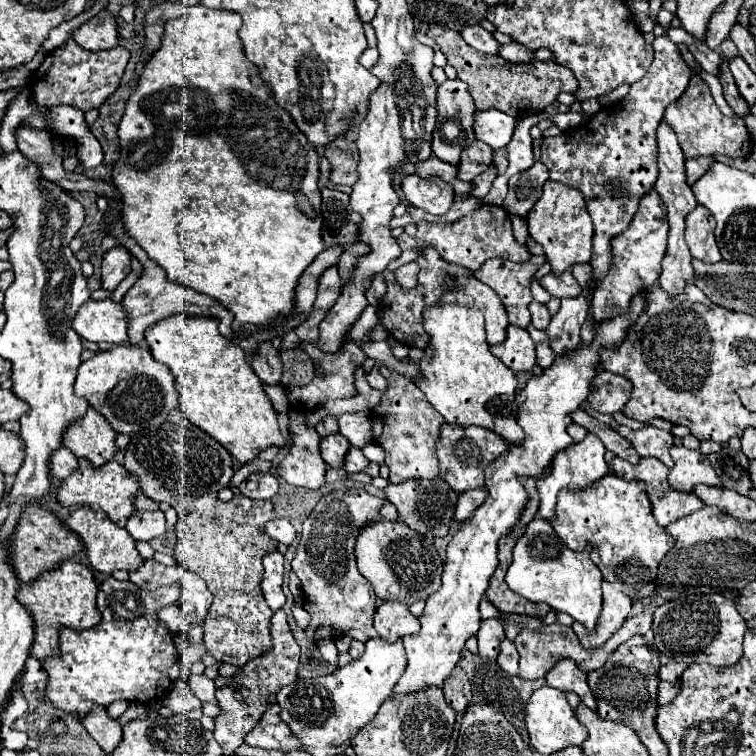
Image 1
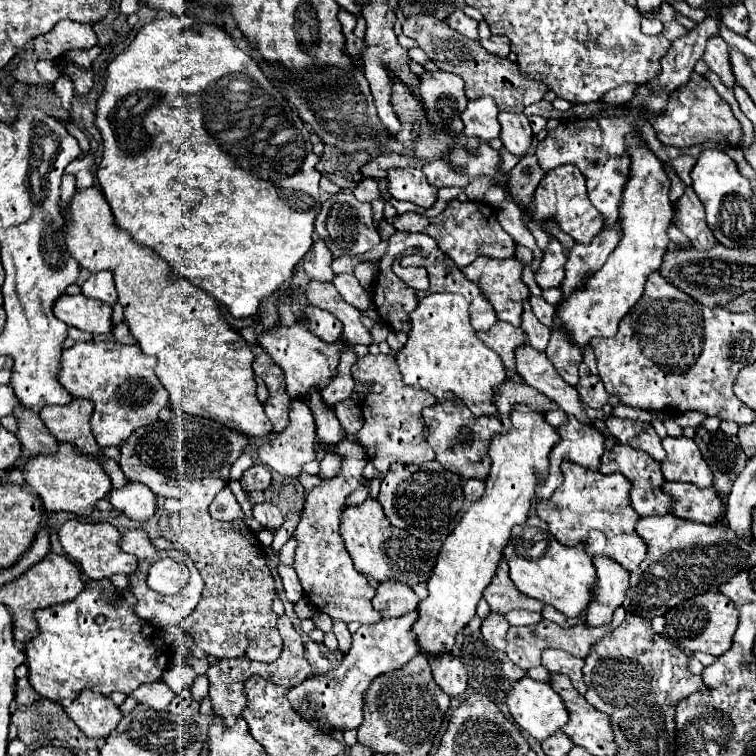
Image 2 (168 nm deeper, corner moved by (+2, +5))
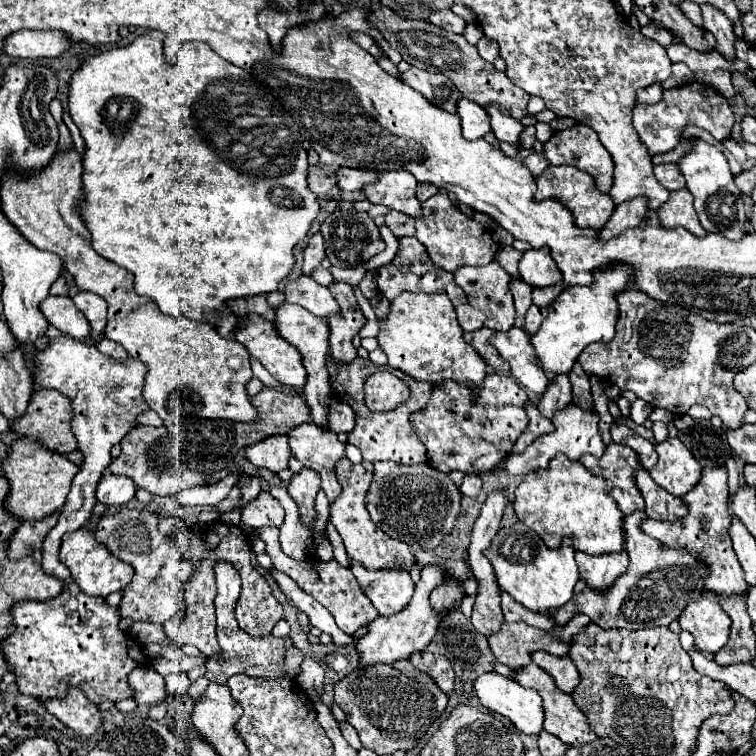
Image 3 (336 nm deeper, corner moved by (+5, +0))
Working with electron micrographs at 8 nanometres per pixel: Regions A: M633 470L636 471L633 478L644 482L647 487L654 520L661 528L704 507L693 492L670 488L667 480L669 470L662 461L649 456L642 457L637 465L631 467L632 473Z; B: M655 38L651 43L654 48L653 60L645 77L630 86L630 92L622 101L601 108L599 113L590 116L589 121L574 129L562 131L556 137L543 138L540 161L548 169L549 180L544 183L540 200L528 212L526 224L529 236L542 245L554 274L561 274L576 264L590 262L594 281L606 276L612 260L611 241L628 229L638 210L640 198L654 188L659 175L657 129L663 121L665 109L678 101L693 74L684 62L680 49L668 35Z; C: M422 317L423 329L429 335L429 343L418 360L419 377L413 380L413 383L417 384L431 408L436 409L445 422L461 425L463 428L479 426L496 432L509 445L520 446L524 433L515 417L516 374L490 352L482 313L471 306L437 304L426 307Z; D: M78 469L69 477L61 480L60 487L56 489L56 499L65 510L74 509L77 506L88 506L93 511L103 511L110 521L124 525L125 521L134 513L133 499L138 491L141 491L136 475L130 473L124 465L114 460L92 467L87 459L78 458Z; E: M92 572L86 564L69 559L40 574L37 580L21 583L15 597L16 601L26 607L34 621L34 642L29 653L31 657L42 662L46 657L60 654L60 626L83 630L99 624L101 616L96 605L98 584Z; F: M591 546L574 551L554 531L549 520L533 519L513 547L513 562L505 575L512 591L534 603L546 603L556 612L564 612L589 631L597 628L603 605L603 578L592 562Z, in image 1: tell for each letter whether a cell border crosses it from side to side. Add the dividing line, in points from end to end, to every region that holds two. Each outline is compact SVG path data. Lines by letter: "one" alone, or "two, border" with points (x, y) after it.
A: one
B: two, border (549, 180), (556, 180), (574, 186), (581, 193), (593, 227), (590, 261)
C: one
D: one
E: one
F: one

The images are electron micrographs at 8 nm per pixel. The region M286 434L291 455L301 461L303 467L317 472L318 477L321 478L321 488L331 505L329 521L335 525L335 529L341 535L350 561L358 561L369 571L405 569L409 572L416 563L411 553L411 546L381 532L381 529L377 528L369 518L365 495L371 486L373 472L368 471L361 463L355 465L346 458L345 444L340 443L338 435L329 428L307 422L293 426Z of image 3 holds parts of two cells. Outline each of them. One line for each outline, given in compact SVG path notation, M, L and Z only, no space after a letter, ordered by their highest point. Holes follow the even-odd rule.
M312 422L297 424L286 434L291 455L301 461L303 467L317 472L328 501L334 501L342 491L334 466L338 458L346 457L345 444L339 442L334 431Z
M346 457L338 458L334 472L342 491L337 498L334 498L334 501L330 502L329 521L335 525L335 529L341 535L350 561L358 561L362 567L369 569L369 571L405 569L409 572L413 564L416 563L416 559L411 553L411 546L381 532L381 529L377 528L377 525L374 525L369 518L365 505L365 495L371 486L373 472L368 471L361 463L355 465Z

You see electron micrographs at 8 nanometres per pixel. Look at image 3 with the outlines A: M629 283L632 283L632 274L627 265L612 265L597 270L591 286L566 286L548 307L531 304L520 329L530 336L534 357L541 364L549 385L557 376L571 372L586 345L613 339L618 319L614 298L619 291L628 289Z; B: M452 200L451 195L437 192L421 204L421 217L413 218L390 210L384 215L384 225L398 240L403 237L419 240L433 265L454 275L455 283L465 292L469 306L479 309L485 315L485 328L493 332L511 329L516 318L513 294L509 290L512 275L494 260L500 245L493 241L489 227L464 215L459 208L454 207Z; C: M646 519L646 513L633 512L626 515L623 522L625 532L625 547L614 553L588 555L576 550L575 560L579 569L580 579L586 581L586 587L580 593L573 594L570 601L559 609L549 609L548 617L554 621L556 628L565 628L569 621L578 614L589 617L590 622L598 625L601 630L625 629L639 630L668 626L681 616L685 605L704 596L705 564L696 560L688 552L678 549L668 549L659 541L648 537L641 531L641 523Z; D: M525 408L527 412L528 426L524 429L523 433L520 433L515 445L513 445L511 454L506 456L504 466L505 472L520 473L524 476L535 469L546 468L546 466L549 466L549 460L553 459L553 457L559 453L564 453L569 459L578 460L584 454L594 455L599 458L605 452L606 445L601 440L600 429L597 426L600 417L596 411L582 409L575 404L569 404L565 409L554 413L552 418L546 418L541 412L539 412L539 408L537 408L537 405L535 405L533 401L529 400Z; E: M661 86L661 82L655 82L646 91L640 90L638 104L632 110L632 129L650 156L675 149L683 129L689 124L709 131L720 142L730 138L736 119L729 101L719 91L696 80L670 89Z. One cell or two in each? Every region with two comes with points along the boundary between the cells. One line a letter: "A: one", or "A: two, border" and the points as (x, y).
A: two, border (548, 307), (547, 313), (540, 325), (534, 333), (529, 335)
B: two, border (493, 260), (482, 265), (460, 266), (452, 273)
C: two, border (625, 547), (628, 557), (628, 564), (625, 570), (607, 588), (597, 589), (587, 586)
D: two, border (550, 418), (553, 426), (550, 432), (535, 438), (521, 452), (513, 452), (511, 454)
E: two, border (663, 89), (661, 98), (657, 102), (638, 104)

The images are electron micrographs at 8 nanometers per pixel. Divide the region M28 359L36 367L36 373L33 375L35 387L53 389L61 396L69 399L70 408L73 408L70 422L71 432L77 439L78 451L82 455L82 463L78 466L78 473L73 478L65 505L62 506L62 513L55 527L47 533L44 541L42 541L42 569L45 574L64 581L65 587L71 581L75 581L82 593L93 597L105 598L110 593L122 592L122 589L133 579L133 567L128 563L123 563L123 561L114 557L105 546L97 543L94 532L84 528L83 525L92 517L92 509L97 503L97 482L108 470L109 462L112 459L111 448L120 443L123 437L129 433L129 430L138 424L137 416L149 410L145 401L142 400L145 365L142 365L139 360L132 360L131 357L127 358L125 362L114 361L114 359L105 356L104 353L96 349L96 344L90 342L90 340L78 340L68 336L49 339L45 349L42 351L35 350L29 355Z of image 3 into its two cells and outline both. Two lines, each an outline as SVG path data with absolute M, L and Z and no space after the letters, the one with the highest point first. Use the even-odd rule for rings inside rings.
M68 336L49 339L45 349L35 350L28 359L36 367L36 373L33 375L35 387L53 389L69 399L70 408L73 408L71 432L77 439L78 451L82 455L82 463L73 478L65 505L62 506L62 513L55 527L42 541L44 573L64 581L66 587L71 583L72 577L69 569L60 561L62 537L84 528L83 525L92 517L92 509L97 503L97 482L108 470L112 459L111 448L120 443L129 430L138 424L137 416L149 410L142 400L146 368L139 360L132 360L131 357L125 362L114 361L96 349L96 344L90 340L78 340Z
M87 528L72 531L62 537L59 557L61 564L71 572L72 581L77 583L81 592L93 597L105 598L110 593L122 592L134 576L133 567L117 559L105 546L97 543L94 532Z

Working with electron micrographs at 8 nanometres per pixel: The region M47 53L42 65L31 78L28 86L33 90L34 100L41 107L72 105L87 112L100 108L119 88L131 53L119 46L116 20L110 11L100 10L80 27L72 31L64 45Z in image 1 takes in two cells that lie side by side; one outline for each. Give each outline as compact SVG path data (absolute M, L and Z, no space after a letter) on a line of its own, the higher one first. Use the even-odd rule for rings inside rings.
M100 10L72 31L71 40L87 51L103 51L119 46L116 20L110 11Z
M68 38L64 45L47 53L42 65L31 78L28 86L33 90L34 100L41 107L72 105L87 112L100 108L112 93L119 88L131 53L125 47L116 46L103 51L87 51Z

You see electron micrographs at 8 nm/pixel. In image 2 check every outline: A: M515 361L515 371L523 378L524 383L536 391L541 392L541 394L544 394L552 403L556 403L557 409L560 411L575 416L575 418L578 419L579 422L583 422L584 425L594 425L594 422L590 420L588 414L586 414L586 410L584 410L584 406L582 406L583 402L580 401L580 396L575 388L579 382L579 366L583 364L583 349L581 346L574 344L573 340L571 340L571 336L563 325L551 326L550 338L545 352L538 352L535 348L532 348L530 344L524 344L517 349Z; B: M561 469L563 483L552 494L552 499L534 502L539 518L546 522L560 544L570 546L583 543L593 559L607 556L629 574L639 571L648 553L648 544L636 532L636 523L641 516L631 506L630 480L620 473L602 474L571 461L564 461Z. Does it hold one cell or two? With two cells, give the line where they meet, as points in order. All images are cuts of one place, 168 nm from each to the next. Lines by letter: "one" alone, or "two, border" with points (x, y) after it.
A: two, border (545, 352), (557, 373), (574, 386)
B: one

